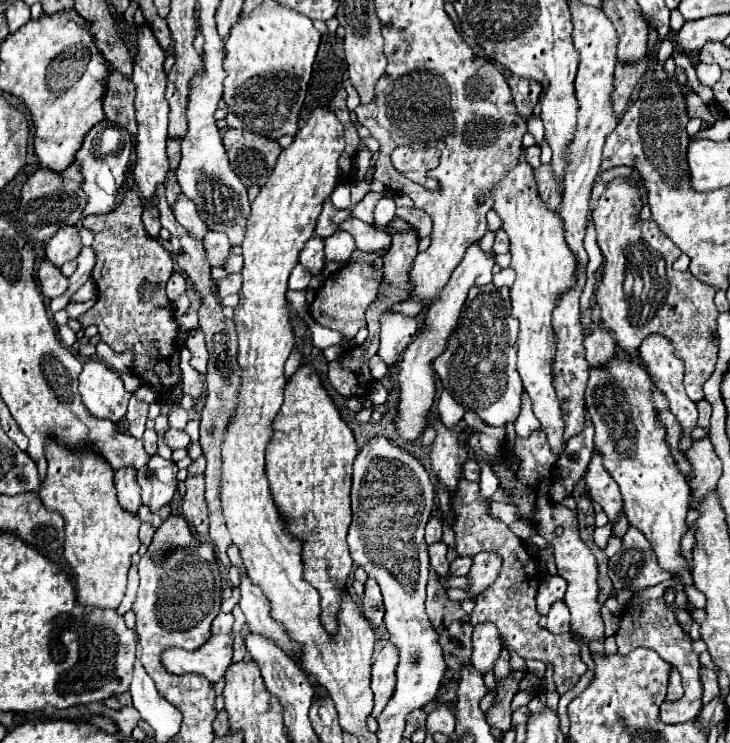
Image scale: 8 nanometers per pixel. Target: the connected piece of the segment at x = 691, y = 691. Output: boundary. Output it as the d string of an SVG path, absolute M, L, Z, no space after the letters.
M663 597L657 601L641 601L641 603L633 603L625 609L625 615L621 617L621 625L619 631L615 633L617 639L617 647L619 647L619 655L627 655L629 651L637 649L637 647L645 647L645 649L653 649L661 659L665 659L667 663L675 665L683 677L683 689L685 695L679 701L665 701L661 705L661 721L663 723L685 723L685 721L693 721L703 703L701 703L701 677L699 677L699 657L697 653L691 649L691 639L689 635L679 627L675 613L663 603Z

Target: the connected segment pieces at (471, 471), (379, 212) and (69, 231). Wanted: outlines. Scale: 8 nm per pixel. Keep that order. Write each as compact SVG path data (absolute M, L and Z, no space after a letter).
M468 459L463 465L463 476L471 481L479 482L480 467L475 460Z
M391 197L381 199L375 207L375 223L385 227L393 217L395 217L395 201Z
M61 227L51 239L49 239L49 243L47 243L47 247L45 247L45 253L47 253L47 259L53 263L53 265L57 265L57 267L61 267L63 263L67 263L67 261L71 261L71 259L75 259L77 255L79 255L79 251L81 251L81 237L79 237L79 227Z

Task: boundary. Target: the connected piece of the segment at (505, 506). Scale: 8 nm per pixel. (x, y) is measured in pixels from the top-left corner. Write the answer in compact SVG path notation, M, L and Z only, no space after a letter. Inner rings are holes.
M493 503L491 505L491 515L495 519L501 519L505 525L511 525L515 521L515 517L517 517L515 511L517 509L515 507L509 507L509 503Z

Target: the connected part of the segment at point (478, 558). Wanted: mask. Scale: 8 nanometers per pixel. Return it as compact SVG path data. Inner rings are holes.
M477 553L473 557L473 567L469 571L471 587L467 589L471 595L485 591L501 571L501 557L497 553Z

